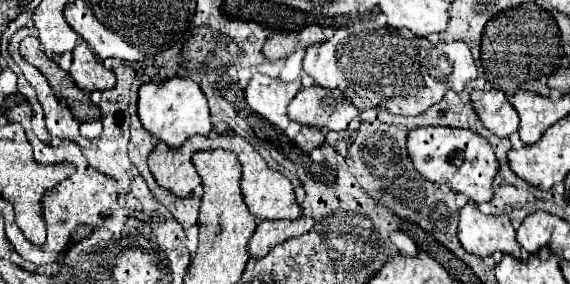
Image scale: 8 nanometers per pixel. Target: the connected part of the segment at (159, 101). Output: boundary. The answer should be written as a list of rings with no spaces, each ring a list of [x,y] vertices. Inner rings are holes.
[[[172,77],[166,81],[150,81],[140,87],[138,117],[152,135],[170,147],[180,147],[192,135],[208,135],[212,131],[210,107],[202,89],[186,77]]]

